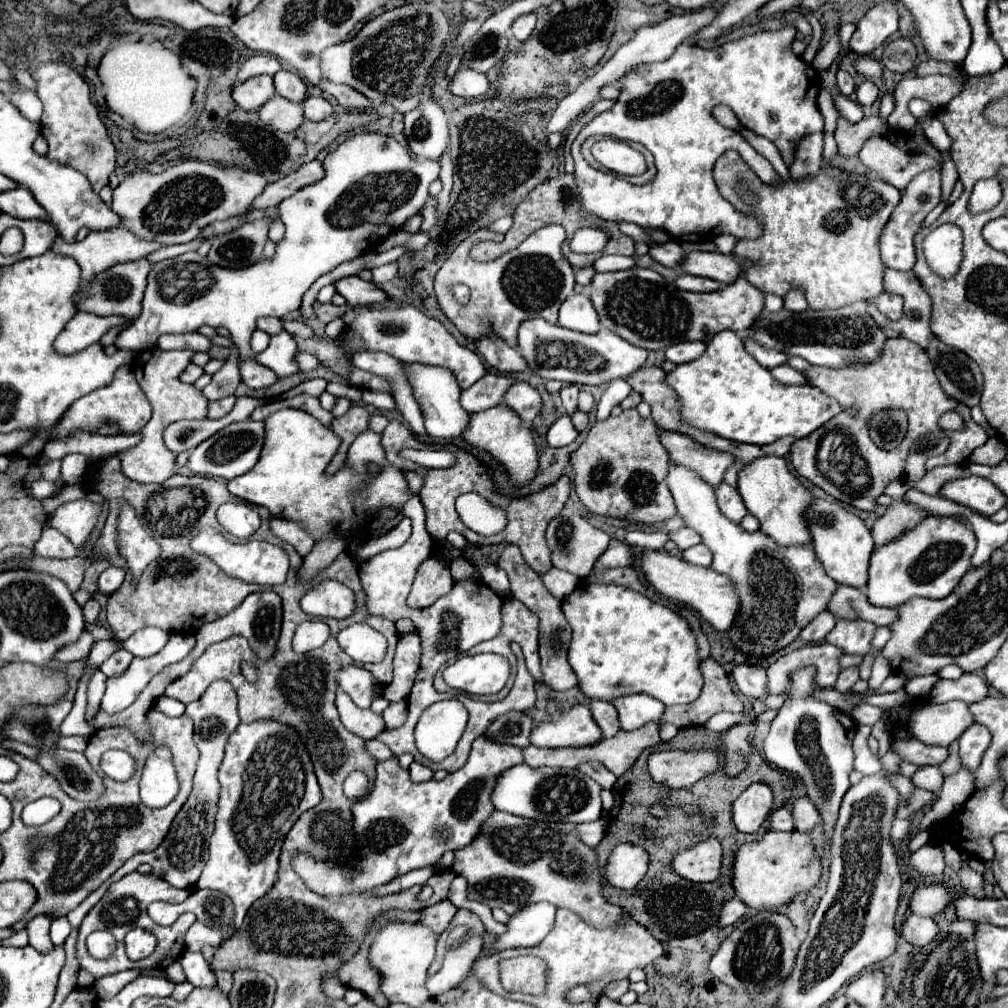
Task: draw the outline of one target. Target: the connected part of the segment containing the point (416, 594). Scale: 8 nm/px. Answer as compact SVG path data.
M434 556L418 568L408 604L412 608L426 608L444 596L450 590L452 582L454 580L450 576L450 570L446 570L446 564L440 560L440 556Z

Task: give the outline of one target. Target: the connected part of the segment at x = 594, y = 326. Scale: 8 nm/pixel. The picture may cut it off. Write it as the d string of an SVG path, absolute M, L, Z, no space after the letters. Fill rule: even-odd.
M588 292L574 294L560 306L558 326L578 330L582 334L596 334L600 330L596 310L588 298Z

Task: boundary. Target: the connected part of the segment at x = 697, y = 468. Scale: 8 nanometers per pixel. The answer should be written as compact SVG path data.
M658 428L658 438L660 438L660 444L666 448L670 462L674 462L676 466L686 466L694 470L706 484L714 488L724 480L724 472L736 460L728 452L720 452L690 440L690 436L686 434L674 434Z

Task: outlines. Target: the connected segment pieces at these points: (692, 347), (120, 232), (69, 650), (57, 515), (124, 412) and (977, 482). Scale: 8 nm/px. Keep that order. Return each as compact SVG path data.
M694 341L684 342L684 344L674 344L670 348L666 348L666 360L674 362L674 364L686 364L692 362L696 358L700 358L706 349L705 342Z
M114 228L114 230L108 230L108 232L90 232L82 242L74 242L74 244L68 244L60 236L56 236L50 250L52 252L60 250L60 254L74 258L78 262L78 266L82 268L82 284L88 286L90 280L96 274L100 274L102 270L106 270L106 268L110 268L110 266L114 266L118 262L130 262L130 260L146 258L148 254L152 254L152 252L156 252L160 248L164 248L164 246L158 246L158 242L146 242L142 238L136 238L126 228Z
M84 630L84 632L80 634L80 638L76 640L76 644L70 644L70 646L66 646L64 650L56 652L54 658L60 660L60 662L74 662L74 660L82 660L82 658L88 656L92 644L94 644L92 634L90 634L88 630Z
M88 500L66 502L50 518L50 526L62 532L74 546L82 546L86 536L94 528L100 514L100 506Z
M122 366L122 368L116 370L114 380L110 382L110 386L98 388L98 390L82 396L80 400L74 402L74 406L68 408L68 412L62 416L62 420L56 424L54 432L50 434L50 440L62 438L62 436L66 436L68 432L72 432L76 428L92 432L98 426L102 426L102 422L114 422L114 424L120 426L120 430L124 434L136 434L136 432L142 430L142 426L148 420L150 420L150 404L148 404L146 396L142 394L132 368L130 366Z
M980 476L948 480L940 488L938 494L942 498L948 498L956 504L962 504L962 506L970 508L970 510L976 510L976 512L980 512L981 515L986 517L996 514L1000 508L1006 506L1006 496L992 482L986 482Z

